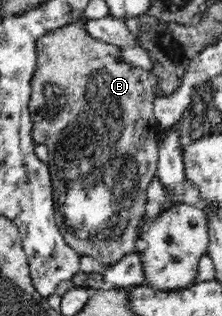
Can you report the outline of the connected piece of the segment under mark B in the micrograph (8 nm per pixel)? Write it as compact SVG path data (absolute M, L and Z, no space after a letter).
M76 24L37 40L37 65L28 107L34 119L35 143L49 148L47 163L52 176L57 227L63 240L79 256L90 256L97 268L107 268L135 250L149 182L158 167L161 126L153 110L156 96L151 73L126 62L117 46L92 38L82 25Z

